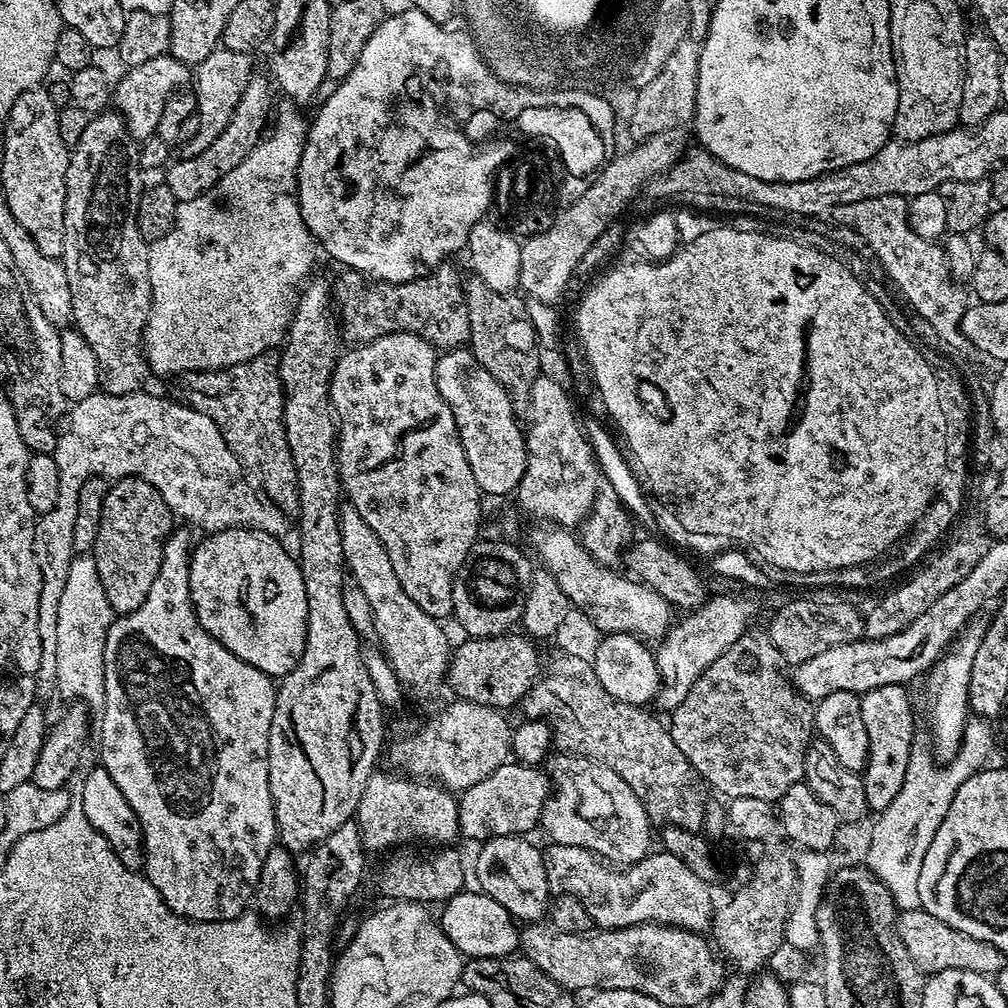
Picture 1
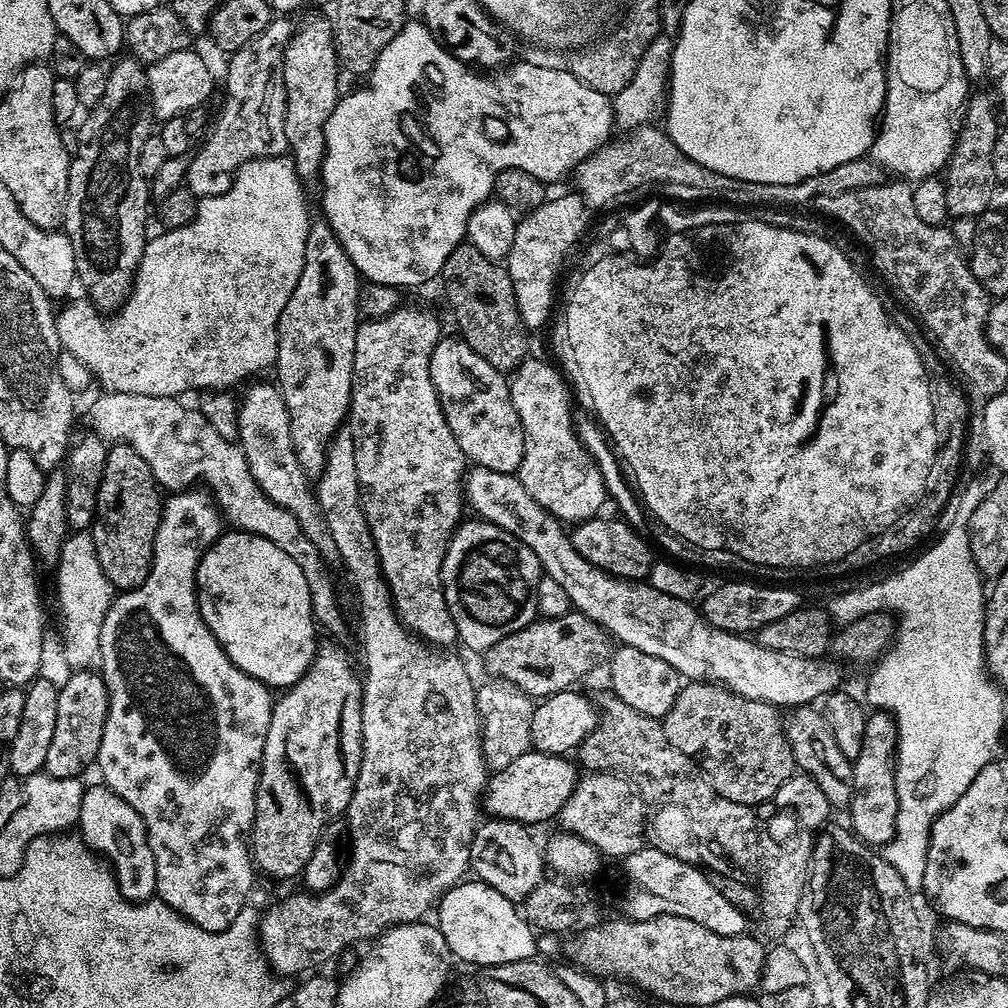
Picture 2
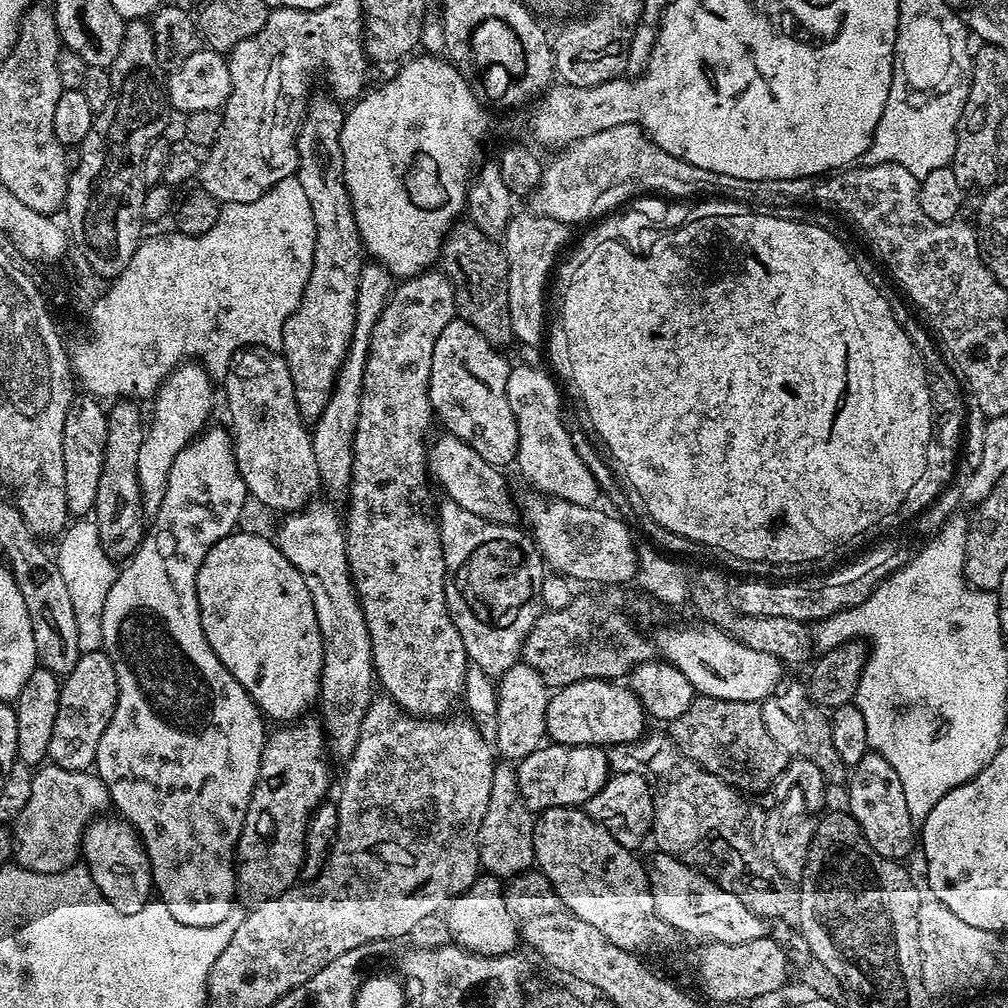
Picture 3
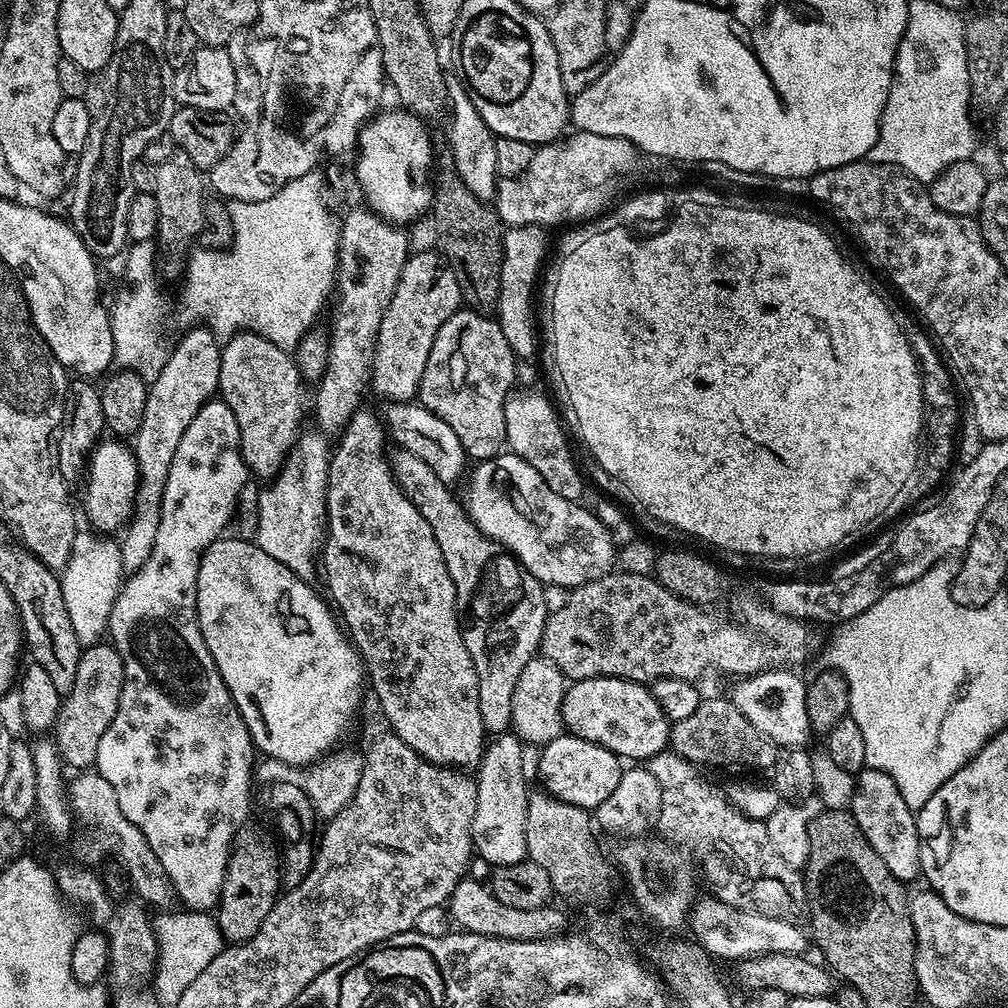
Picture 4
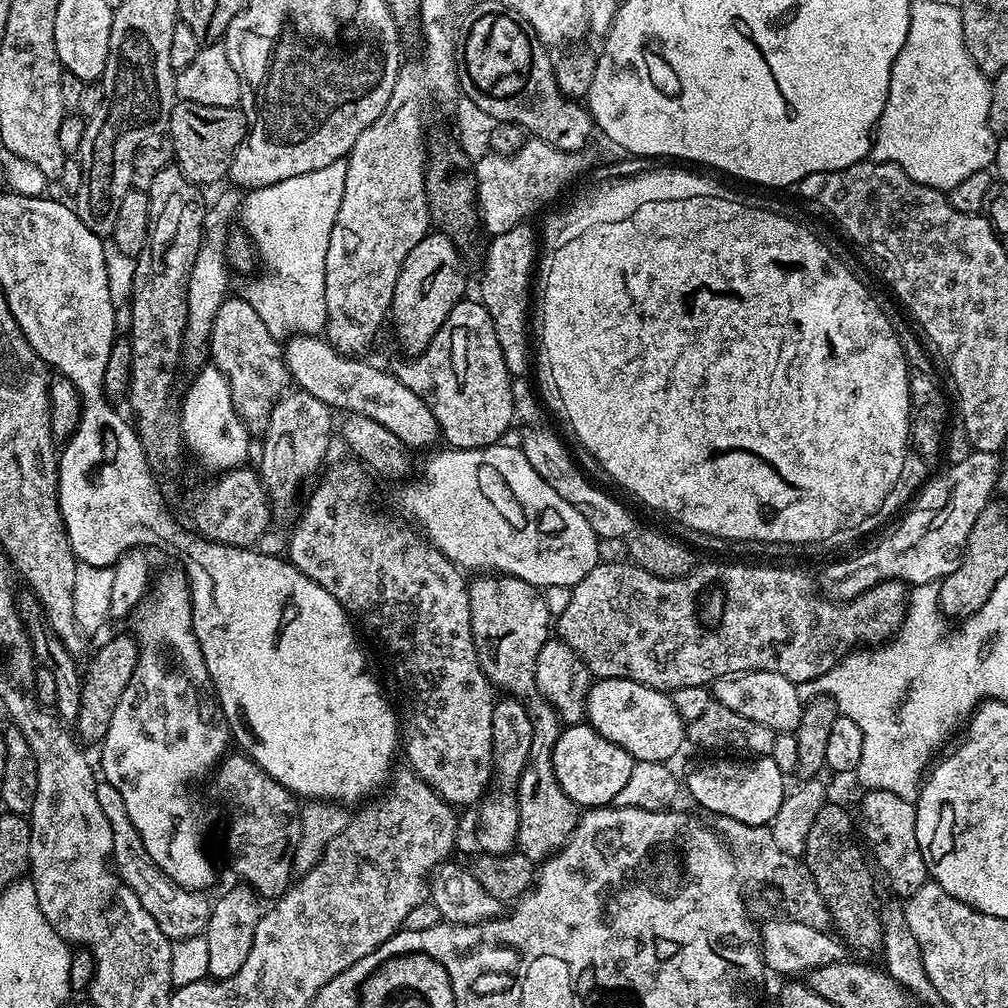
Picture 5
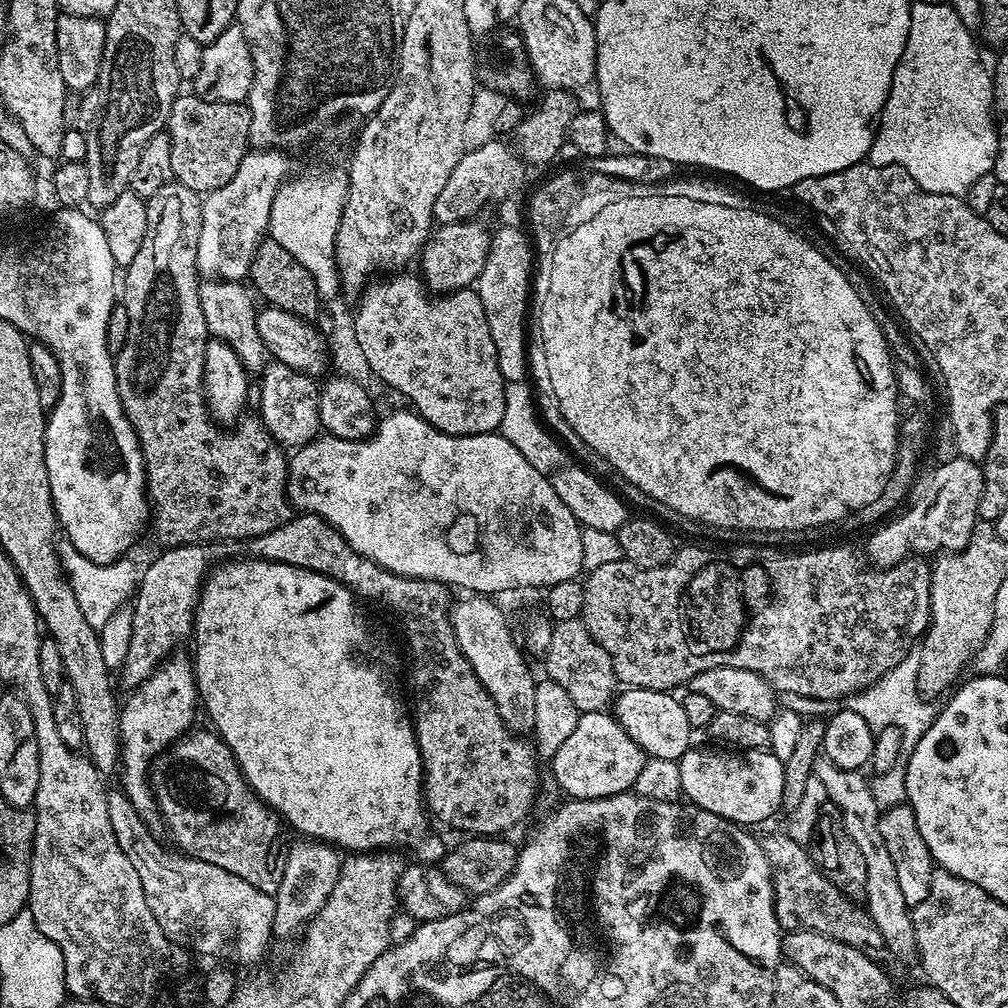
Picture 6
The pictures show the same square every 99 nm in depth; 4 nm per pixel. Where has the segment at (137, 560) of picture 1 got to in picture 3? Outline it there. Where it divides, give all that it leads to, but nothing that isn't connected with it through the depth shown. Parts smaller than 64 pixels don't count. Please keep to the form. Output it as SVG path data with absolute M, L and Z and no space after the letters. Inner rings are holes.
M120 398L107 409L108 433L106 434L106 454L102 466L102 478L98 482L98 498L94 509L94 523L106 554L113 558L131 557L145 538L146 517L140 505L138 490L138 454L146 431L145 417L140 417L140 408L135 399Z

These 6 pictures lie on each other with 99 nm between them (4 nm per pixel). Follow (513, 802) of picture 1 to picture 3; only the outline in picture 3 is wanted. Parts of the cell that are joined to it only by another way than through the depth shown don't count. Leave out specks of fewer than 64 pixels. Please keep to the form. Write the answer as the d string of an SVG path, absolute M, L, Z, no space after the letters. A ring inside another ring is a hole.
M545 743L544 747L534 750L526 759L519 761L515 765L518 786L520 787L520 797L534 814L544 812L547 808L575 808L587 805L598 790L607 782L610 769L608 767L608 753L603 747L590 744L553 744Z

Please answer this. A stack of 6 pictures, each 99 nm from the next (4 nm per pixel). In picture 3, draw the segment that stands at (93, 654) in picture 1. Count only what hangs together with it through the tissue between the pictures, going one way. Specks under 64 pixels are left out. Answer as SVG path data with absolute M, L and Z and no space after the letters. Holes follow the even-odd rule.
M80 518L69 523L59 537L60 553L55 553L56 565L62 570L62 578L70 589L70 603L74 605L74 619L78 621L78 646L81 652L99 652L104 647L102 638L102 610L106 607L106 594L114 586L118 571L113 557L106 554L95 523Z

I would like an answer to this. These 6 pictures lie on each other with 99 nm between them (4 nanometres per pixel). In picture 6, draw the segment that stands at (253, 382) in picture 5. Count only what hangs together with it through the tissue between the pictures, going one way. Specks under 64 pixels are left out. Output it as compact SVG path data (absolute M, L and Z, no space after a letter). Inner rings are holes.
M201 279L202 314L206 318L209 337L226 342L226 346L230 346L236 351L242 366L249 374L259 374L264 371L270 357L258 334L257 301L254 299L253 293L247 287L244 289L244 286L243 283L235 280Z

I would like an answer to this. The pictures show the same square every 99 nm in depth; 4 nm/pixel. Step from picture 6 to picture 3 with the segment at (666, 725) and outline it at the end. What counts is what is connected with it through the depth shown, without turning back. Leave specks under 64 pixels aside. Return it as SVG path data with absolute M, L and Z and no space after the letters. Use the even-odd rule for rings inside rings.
M583 680L557 688L549 695L546 710L547 739L553 744L615 746L645 735L646 713L631 687L611 680Z

